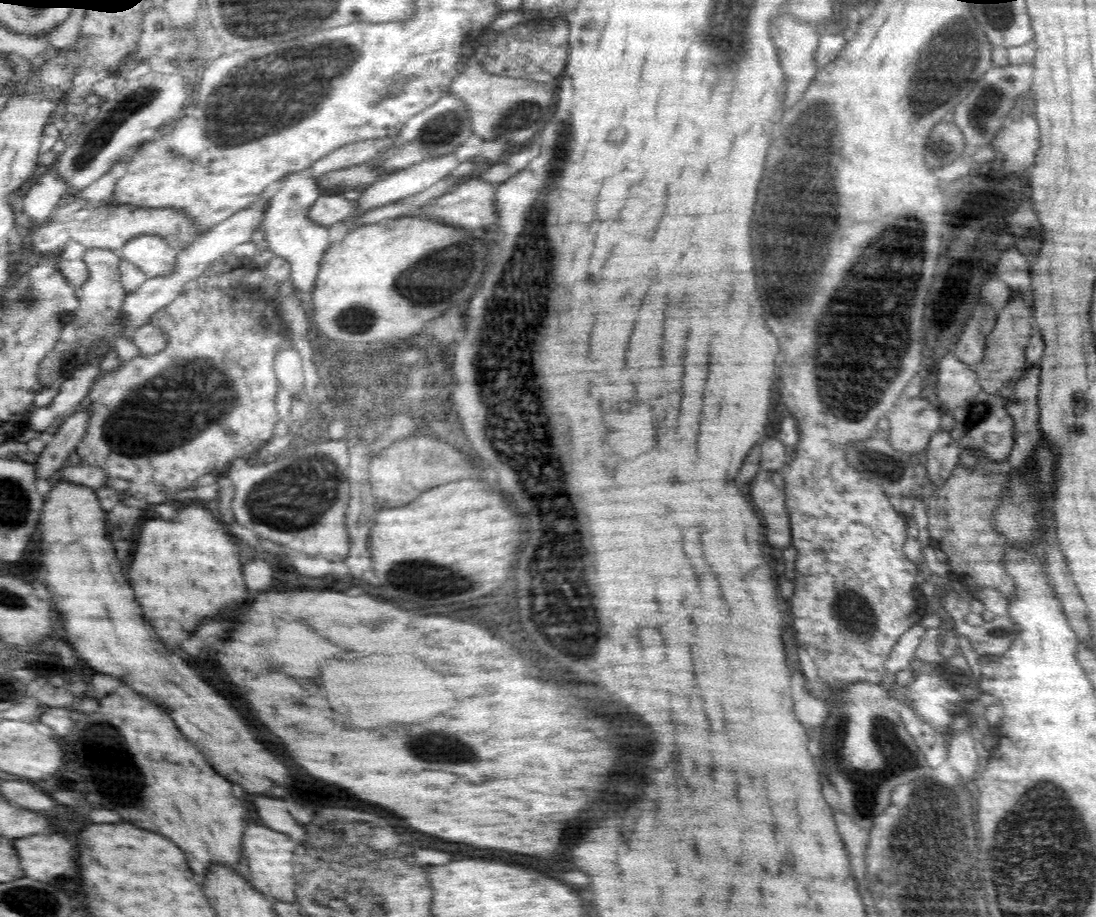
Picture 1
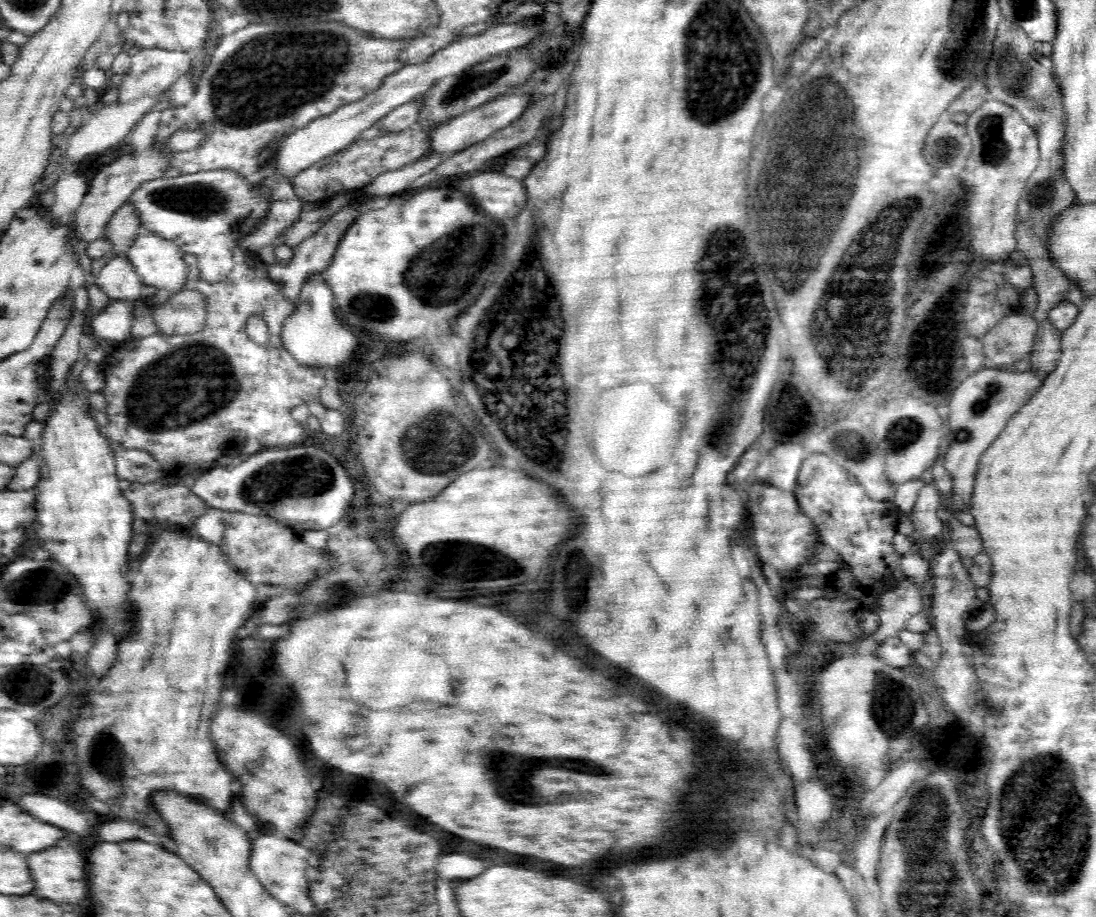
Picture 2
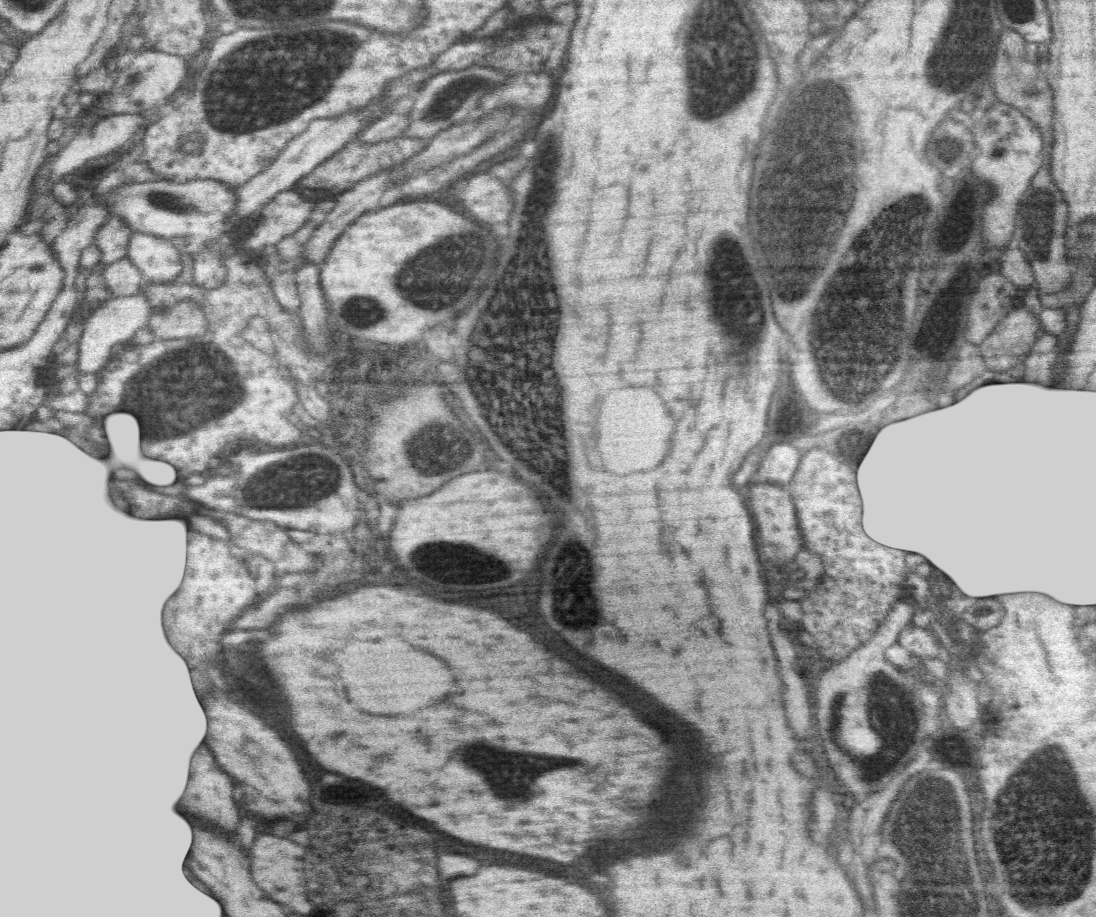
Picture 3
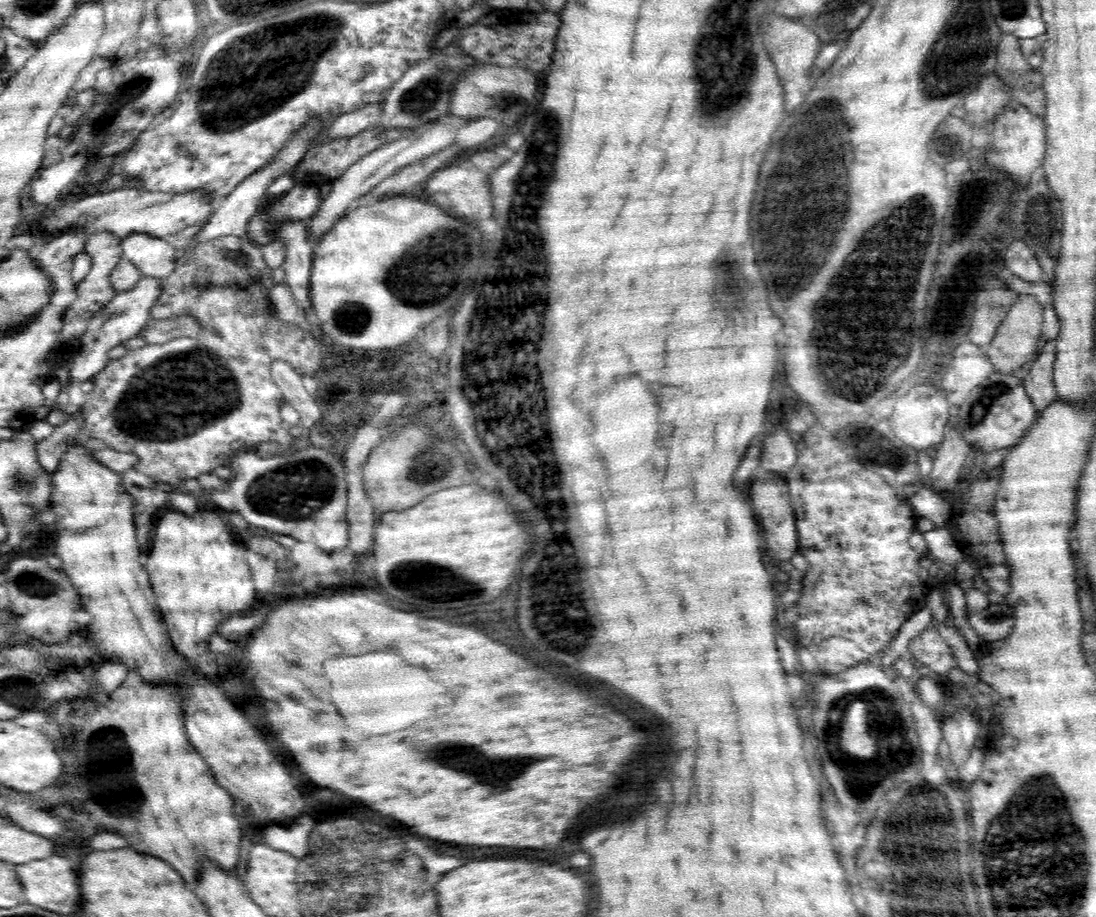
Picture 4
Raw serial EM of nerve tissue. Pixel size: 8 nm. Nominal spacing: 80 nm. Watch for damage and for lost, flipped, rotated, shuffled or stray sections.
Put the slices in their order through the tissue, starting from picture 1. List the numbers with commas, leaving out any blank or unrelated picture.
1, 4, 3, 2

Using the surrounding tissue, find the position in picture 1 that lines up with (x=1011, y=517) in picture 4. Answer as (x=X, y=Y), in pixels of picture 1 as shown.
(x=998, y=536)

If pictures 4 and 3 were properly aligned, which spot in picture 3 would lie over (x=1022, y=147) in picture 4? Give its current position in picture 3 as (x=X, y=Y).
(x=1023, y=152)

